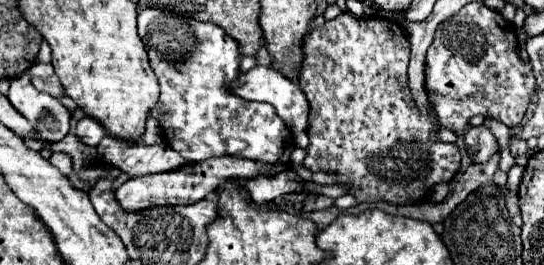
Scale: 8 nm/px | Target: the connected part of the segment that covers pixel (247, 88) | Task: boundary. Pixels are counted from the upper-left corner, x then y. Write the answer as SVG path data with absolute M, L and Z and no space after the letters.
M253 67L241 75L241 81L237 81L233 89L237 89L237 93L249 101L271 103L293 133L307 129L309 105L305 93L295 81L287 79L273 67Z

